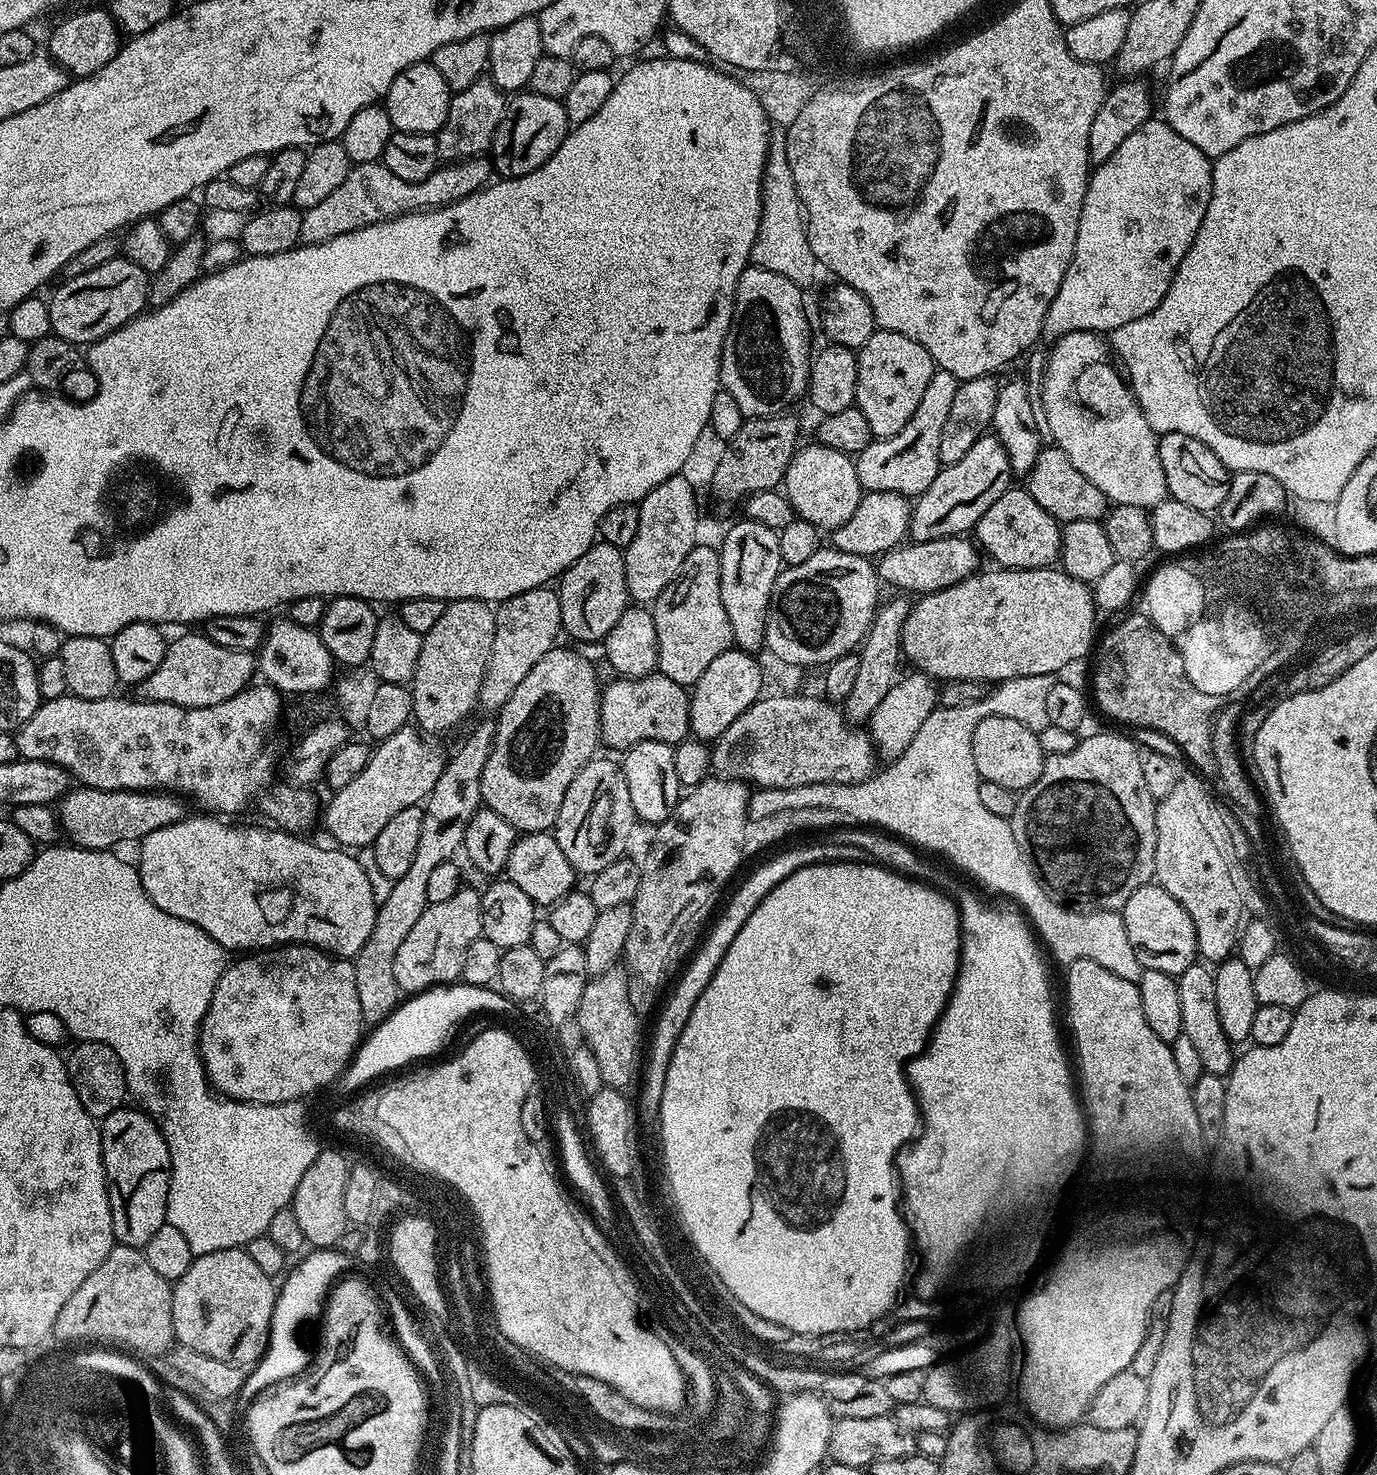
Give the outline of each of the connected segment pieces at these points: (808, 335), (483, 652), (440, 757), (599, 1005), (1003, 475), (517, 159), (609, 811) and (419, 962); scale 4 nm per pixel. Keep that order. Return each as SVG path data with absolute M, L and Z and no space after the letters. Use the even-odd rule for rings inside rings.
M749 266L738 278L734 314L720 355L720 383L723 391L738 402L738 410L742 410L745 418L787 413L791 409L788 407L808 391L808 366L814 347L812 332L808 329L808 312L804 309L804 296L794 281L768 269Z
M453 600L445 603L442 618L422 636L418 666L410 681L412 720L421 733L448 732L456 728L472 711L477 711L482 678L490 662L490 646L494 646L496 614L491 603L483 600Z
M412 726L398 730L398 734L390 734L390 738L379 741L371 749L362 772L356 777L350 778L350 782L346 786L331 793L332 801L328 805L325 803L322 808L322 828L324 824L325 830L337 840L333 840L337 845L348 850L373 845L378 834L382 834L382 826L386 826L386 822L390 822L390 818L394 818L394 814L399 814L401 810L407 808L423 805L434 790L434 782L438 782L446 763L445 753L440 753L428 740L431 739L425 738Z
M617 966L603 972L600 976L591 977L586 986L586 990L580 999L580 1005L576 1008L574 1024L579 1028L579 1033L583 1043L594 1054L594 1059L598 1062L601 1082L609 1088L627 1089L627 1084L632 1079L637 1079L642 1068L642 1050L640 1054L640 1024L638 1013L632 1006L632 998L628 993L628 972L623 967Z
M985 434L966 450L962 458L953 464L945 464L940 472L926 486L921 496L915 497L912 504L912 517L908 523L908 536L913 541L924 543L927 540L941 539L943 536L968 534L975 529L978 518L1002 498L1002 494L1013 483L1014 473L1010 458L1002 442L994 434Z
M527 90L521 91L505 103L504 117L492 136L492 167L504 178L530 174L530 170L538 170L538 166L545 164L554 150L562 146L569 131L568 115L561 101L542 98Z
M593 758L570 782L562 810L554 825L554 835L562 854L577 873L591 874L610 866L610 862L625 855L624 847L632 836L632 827L638 824L634 806L630 806L630 790L626 786L623 767L612 760Z
M461 886L454 894L454 898L446 898L446 902L434 902L422 910L422 918L418 918L418 922L414 922L410 934L406 934L402 946L398 946L398 954L394 954L394 978L398 982L401 993L419 994L429 988L447 986L460 980L462 958L466 958L466 946L470 946L470 942L474 942L482 934L480 897L479 891L475 892L468 886Z

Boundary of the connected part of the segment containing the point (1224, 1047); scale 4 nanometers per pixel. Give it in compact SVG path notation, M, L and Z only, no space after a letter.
M1197 962L1186 966L1186 970L1182 970L1176 976L1178 1003L1182 1005L1184 1027L1182 1036L1185 1041L1188 1039L1193 1054L1200 1059L1199 1067L1207 1072L1227 1077L1234 1063L1234 1045L1228 1040L1226 1030L1222 1028L1222 1021L1218 1019L1217 993L1214 991L1215 977L1215 971L1207 963Z

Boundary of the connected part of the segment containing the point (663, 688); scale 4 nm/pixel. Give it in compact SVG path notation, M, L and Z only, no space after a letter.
M659 674L613 681L613 684L605 683L600 693L600 739L605 745L627 750L647 740L675 746L689 739L690 692L685 685Z

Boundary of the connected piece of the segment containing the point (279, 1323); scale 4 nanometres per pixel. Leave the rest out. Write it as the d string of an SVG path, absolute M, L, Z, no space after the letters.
M315 1249L300 1264L296 1265L292 1272L290 1270L285 1275L287 1278L283 1284L281 1281L274 1314L271 1315L268 1348L247 1373L238 1397L240 1402L243 1401L244 1404L253 1402L262 1393L293 1379L309 1367L310 1354L309 1351L307 1354L300 1342L298 1332L308 1320L314 1317L317 1319L321 1315L326 1297L337 1278L342 1274L340 1272L348 1269L351 1264L354 1264L351 1255L346 1255L336 1249Z

